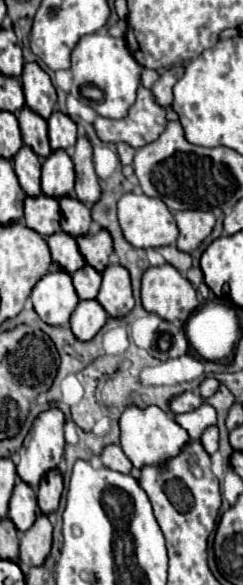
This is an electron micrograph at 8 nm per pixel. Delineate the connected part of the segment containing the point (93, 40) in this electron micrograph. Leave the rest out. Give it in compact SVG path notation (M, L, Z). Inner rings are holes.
M109 33L85 35L77 43L71 61L73 61L71 71L75 81L71 87L71 95L77 97L81 103L91 105L101 117L123 119L129 113L129 107L135 103L135 93L141 83L139 77L143 71L143 67L131 55L127 41L123 37L111 37ZM91 89L99 89L103 101L97 101L97 97L91 95Z

